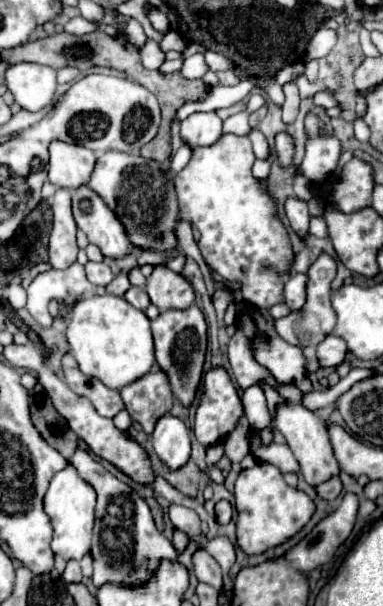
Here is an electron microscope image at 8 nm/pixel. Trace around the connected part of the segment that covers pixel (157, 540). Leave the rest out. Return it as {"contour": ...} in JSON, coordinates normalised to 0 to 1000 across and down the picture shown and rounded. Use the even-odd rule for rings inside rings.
{"contour":[[[204,741],[183,767],[204,777],[204,784],[230,794],[256,814],[251,833],[251,866],[245,866],[245,889],[240,889],[240,919],[245,919],[245,965],[261,969],[282,959],[324,962],[334,969],[366,965],[381,959],[418,922],[460,922],[460,909],[402,866],[392,837],[381,827],[339,807],[324,794],[303,790],[287,777],[266,771],[230,744]]]}

